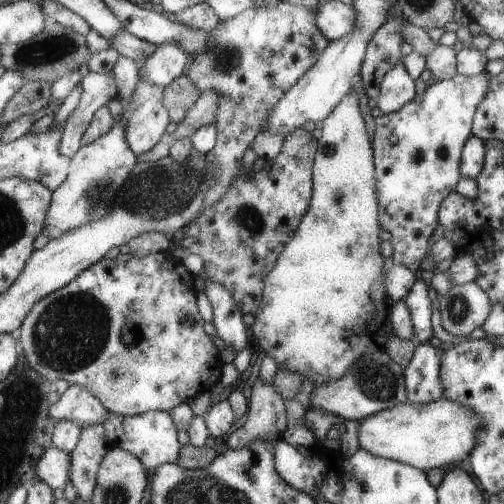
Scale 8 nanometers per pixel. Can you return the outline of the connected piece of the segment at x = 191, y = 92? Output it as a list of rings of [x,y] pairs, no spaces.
[[[185,72],[175,77],[164,86],[162,105],[168,112],[168,120],[178,123],[182,120],[187,109],[198,100],[200,92],[191,84]]]

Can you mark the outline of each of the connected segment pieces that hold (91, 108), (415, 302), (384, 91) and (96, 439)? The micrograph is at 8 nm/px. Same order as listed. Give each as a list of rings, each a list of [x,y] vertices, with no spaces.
[[[113,70],[107,74],[88,72],[83,77],[82,88],[79,104],[67,118],[60,142],[60,154],[65,158],[72,159],[79,152],[83,145],[83,135],[97,110],[119,96]]]
[[[417,279],[401,300],[410,312],[414,330],[411,340],[415,345],[425,343],[433,335],[429,318],[435,303],[430,288],[426,287],[422,280]]]
[[[401,62],[392,66],[381,79],[376,96],[376,106],[381,114],[399,110],[415,96],[414,80],[409,76]]]
[[[103,423],[82,428],[79,444],[70,453],[72,458],[70,480],[76,488],[77,496],[92,502],[101,463],[111,447]]]

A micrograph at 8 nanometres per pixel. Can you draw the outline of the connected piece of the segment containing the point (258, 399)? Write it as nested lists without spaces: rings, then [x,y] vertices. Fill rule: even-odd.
[[[257,377],[253,386],[248,401],[247,418],[243,426],[233,430],[225,441],[229,449],[238,449],[248,447],[248,444],[253,439],[265,439],[273,441],[281,439],[281,434],[285,430],[285,406],[283,405],[282,396],[272,387],[271,383],[263,382]]]

